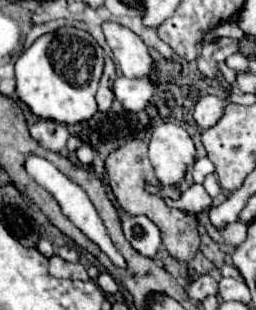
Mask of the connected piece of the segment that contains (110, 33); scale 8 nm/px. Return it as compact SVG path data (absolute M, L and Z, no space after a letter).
M111 21L103 23L103 33L125 77L151 75L153 59L149 55L147 45L139 39L139 35L135 35L129 27Z

